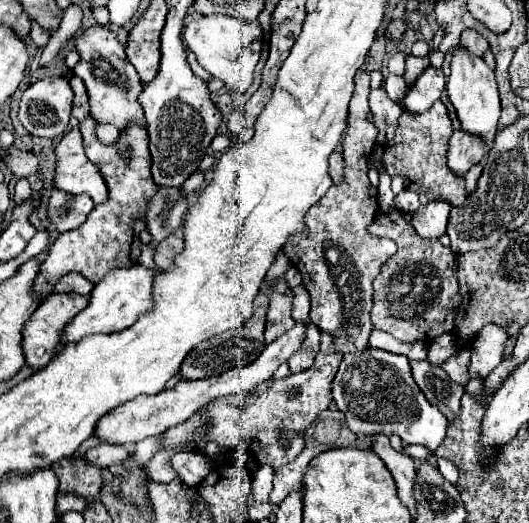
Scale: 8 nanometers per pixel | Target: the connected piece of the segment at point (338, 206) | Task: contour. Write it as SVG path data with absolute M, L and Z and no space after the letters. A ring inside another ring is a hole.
M361 68L355 76L355 92L349 104L349 128L343 140L345 184L331 186L325 198L321 198L319 204L307 212L309 236L295 234L295 238L291 238L291 242L283 248L291 264L301 272L303 286L311 294L311 322L323 332L331 332L343 354L367 348L367 340L373 330L369 320L369 310L373 306L373 280L383 262L387 262L387 258L391 258L397 250L393 240L367 234L367 228L375 220L377 212L375 188L367 178L369 158L377 138L375 124L367 120L369 90L369 74ZM305 254L311 254L313 258L305 260Z

